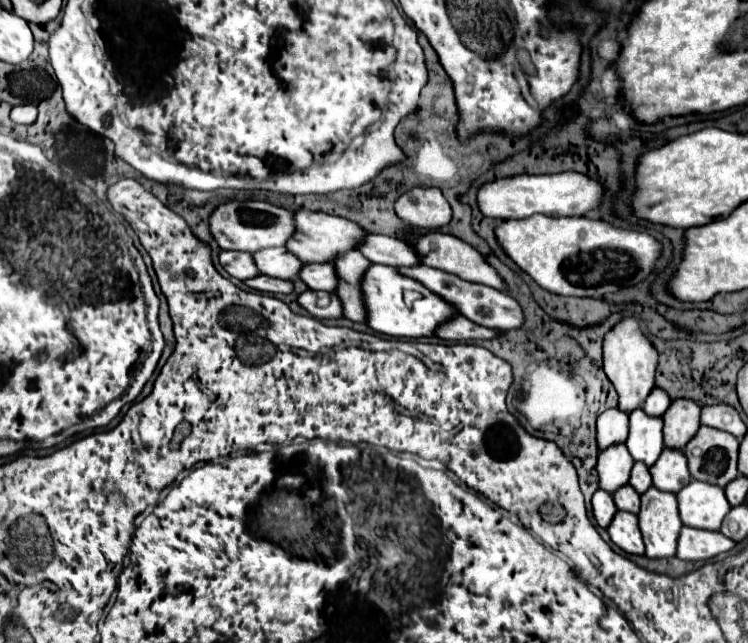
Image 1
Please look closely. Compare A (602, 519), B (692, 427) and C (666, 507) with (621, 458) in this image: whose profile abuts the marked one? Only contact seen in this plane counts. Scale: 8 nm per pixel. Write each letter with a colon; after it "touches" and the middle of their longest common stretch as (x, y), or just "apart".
A: touches (605, 491)
B: apart
C: apart

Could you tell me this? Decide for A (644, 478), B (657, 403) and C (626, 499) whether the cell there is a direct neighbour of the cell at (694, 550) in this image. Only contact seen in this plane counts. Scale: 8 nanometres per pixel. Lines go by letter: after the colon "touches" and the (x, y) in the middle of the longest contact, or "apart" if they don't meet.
A: apart
B: apart
C: apart

